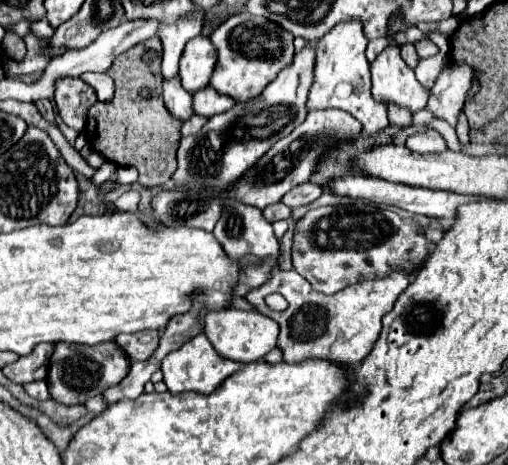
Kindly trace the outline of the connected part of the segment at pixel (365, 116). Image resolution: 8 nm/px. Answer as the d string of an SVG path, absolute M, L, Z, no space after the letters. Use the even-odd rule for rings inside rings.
M341 22L325 34L315 46L315 68L313 68L313 86L307 98L307 110L325 110L339 108L355 116L362 124L363 136L373 136L389 126L387 122L387 106L381 102L373 102L371 96L371 78L369 78L369 62L365 58L367 40L363 38L363 30L359 22Z

